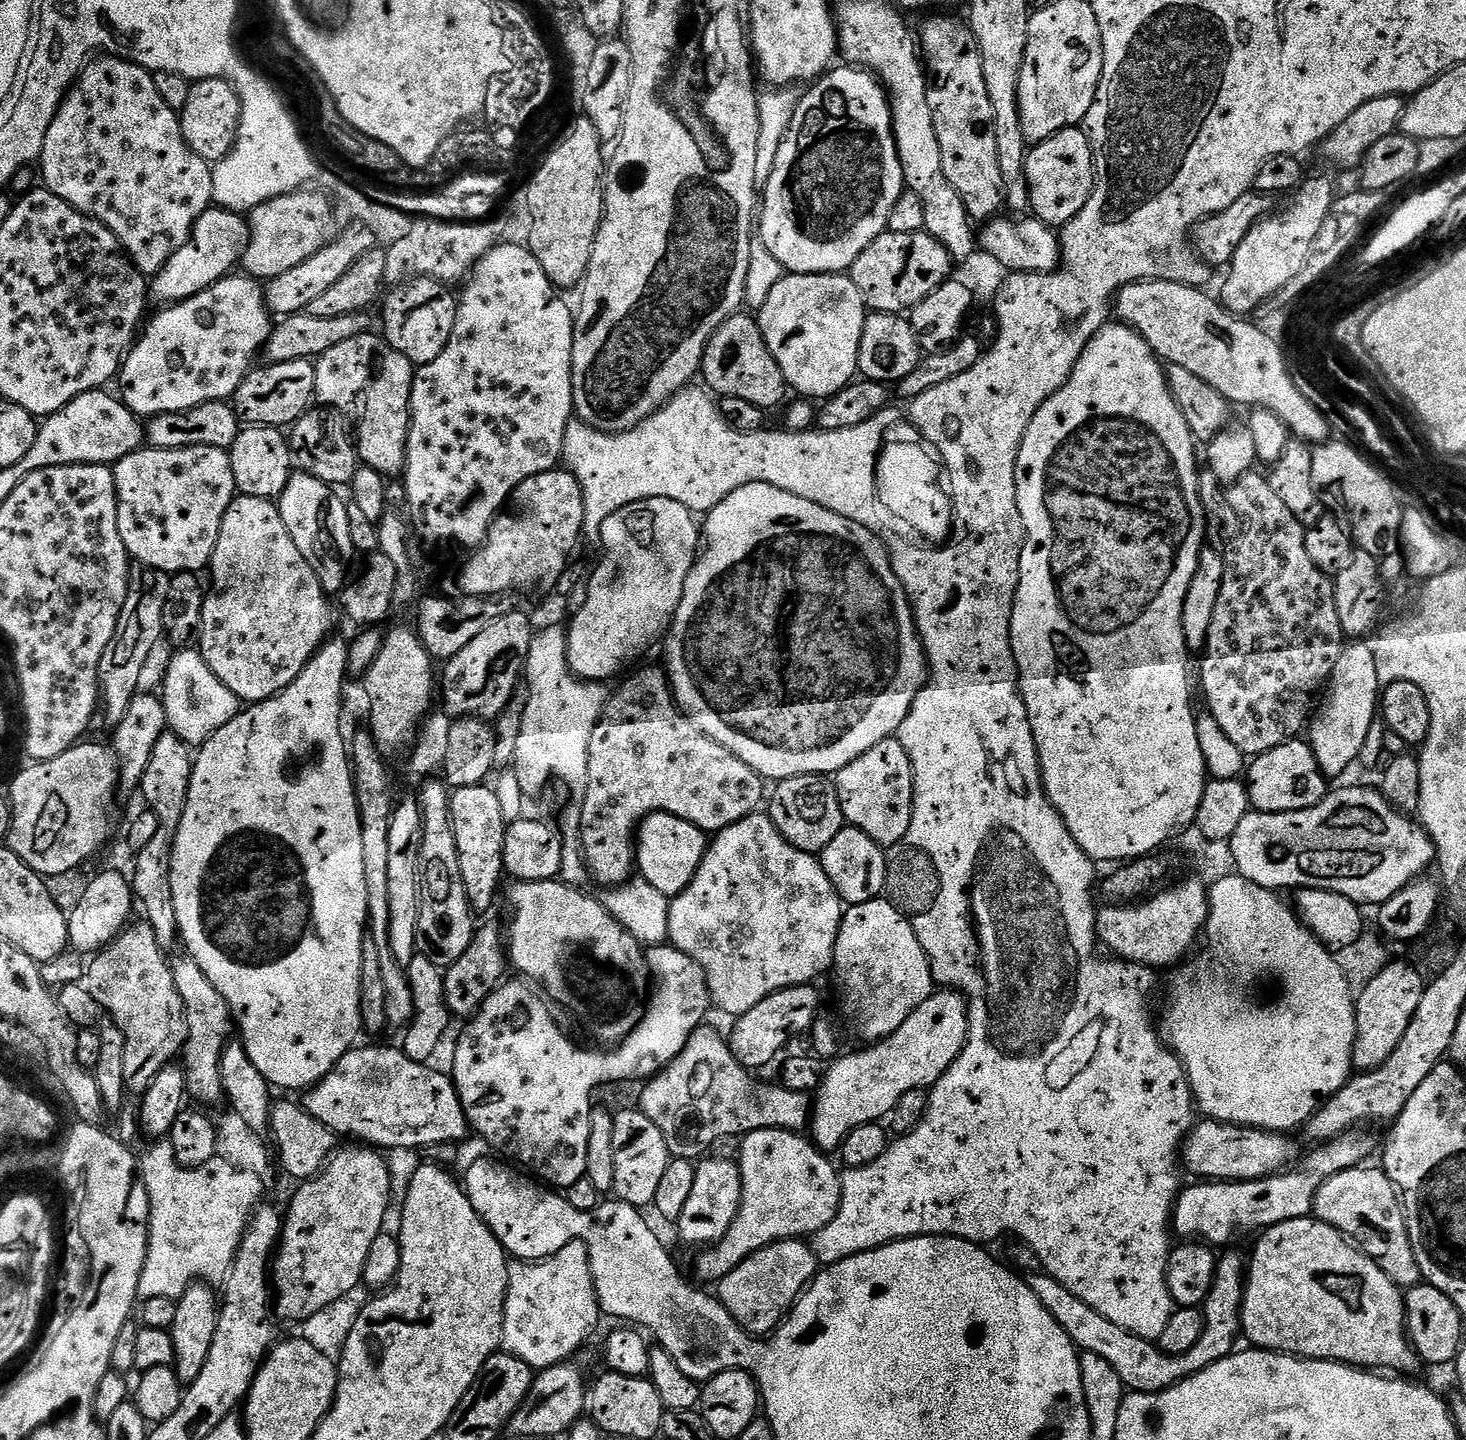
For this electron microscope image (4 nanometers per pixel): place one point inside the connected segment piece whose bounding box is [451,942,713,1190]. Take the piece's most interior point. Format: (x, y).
(526, 1088)

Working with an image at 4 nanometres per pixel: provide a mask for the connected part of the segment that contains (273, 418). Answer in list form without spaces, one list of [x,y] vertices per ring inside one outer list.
[[[295,360],[294,362],[278,362],[277,364],[265,363],[263,367],[253,367],[238,386],[234,397],[236,417],[244,426],[283,429],[285,426],[295,424],[305,412],[309,411],[311,404],[308,403],[313,403],[316,395],[315,363],[311,360]]]

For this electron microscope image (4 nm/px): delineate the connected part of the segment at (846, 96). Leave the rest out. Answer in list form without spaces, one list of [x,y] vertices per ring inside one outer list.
[[[833,67],[825,71],[809,87],[813,88],[804,97],[802,95],[799,97],[790,126],[778,146],[778,158],[774,158],[768,185],[762,190],[762,207],[758,212],[758,235],[762,238],[766,250],[770,250],[770,254],[774,254],[774,258],[778,258],[784,269],[792,274],[809,276],[822,272],[847,273],[858,258],[858,254],[862,254],[862,250],[866,250],[866,246],[870,246],[870,242],[874,242],[874,238],[878,238],[887,229],[890,210],[894,210],[894,202],[898,202],[898,198],[906,190],[902,166],[898,162],[896,139],[892,133],[892,107],[888,104],[888,93],[885,92],[884,85],[863,68],[843,67]]]

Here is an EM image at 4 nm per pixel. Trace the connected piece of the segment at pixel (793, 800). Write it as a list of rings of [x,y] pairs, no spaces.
[[[823,775],[792,776],[788,780],[779,781],[771,789],[770,815],[774,826],[784,835],[789,844],[803,852],[819,854],[826,846],[830,846],[834,834],[838,834],[846,826],[842,806],[838,802],[836,785]]]

